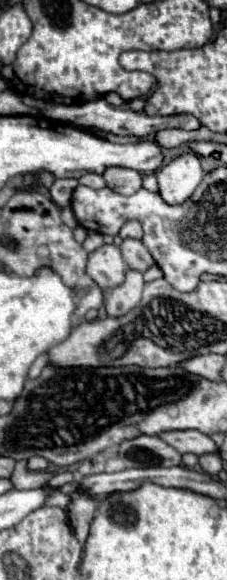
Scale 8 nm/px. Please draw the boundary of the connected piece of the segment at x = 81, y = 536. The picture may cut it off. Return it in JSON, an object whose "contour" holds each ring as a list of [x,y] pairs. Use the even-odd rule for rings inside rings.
{"contour":[[[72,493],[70,497],[72,497],[72,503],[66,507],[66,515],[70,519],[70,525],[78,541],[84,545],[90,531],[90,521],[94,519],[94,513],[96,513],[96,499],[82,497],[82,493]]]}

